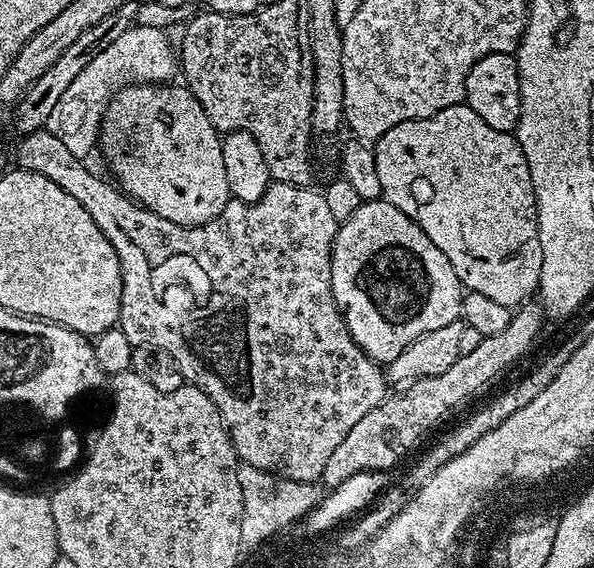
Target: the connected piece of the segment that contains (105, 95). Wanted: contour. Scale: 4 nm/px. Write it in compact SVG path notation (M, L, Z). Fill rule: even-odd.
M138 24L117 36L117 40L113 40L105 52L97 52L91 63L73 79L73 84L69 84L49 115L46 130L57 136L73 156L90 159L91 149L94 151L99 141L99 127L107 103L116 90L128 84L167 84L174 79L171 78L174 74L176 77L177 50L167 36L162 30Z

